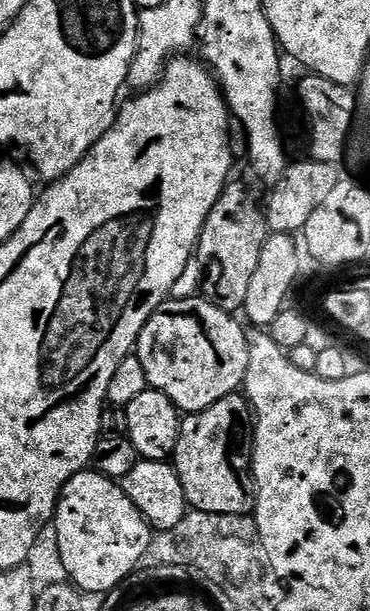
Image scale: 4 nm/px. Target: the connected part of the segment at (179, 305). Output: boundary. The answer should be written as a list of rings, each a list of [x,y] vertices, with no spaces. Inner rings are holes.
[[[203,297],[169,298],[152,314],[150,321],[146,321],[134,348],[135,355],[142,361],[142,369],[146,369],[149,388],[166,393],[166,397],[170,397],[170,401],[184,413],[205,411],[210,405],[222,401],[222,397],[237,394],[244,386],[246,365],[250,361],[248,336],[245,328],[240,328],[241,320],[237,319]]]

